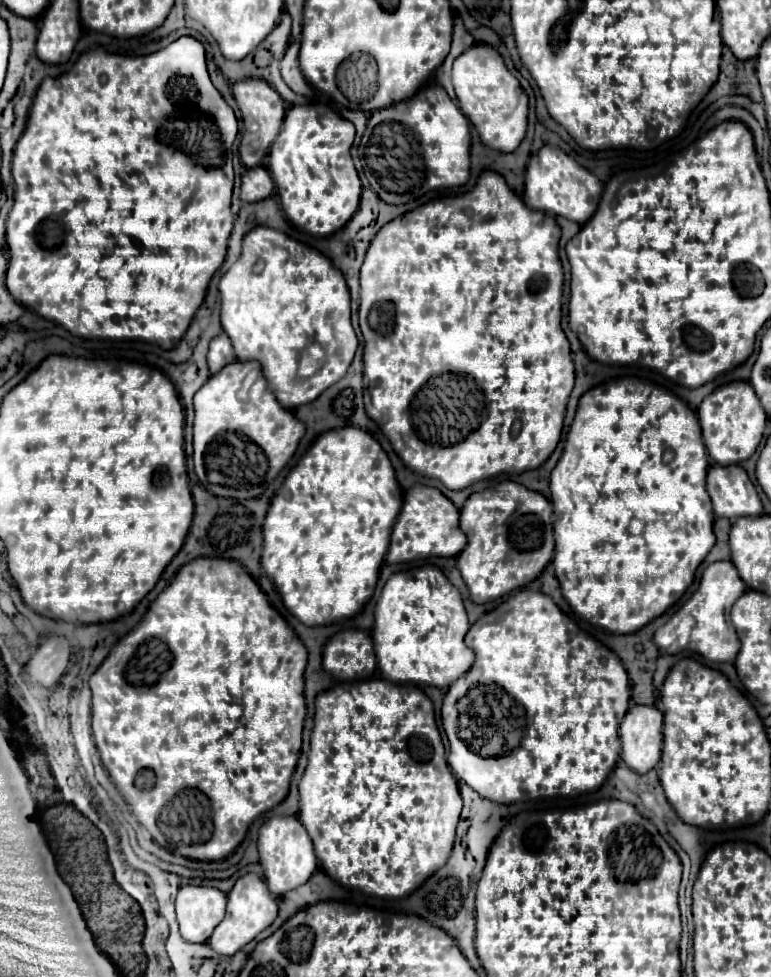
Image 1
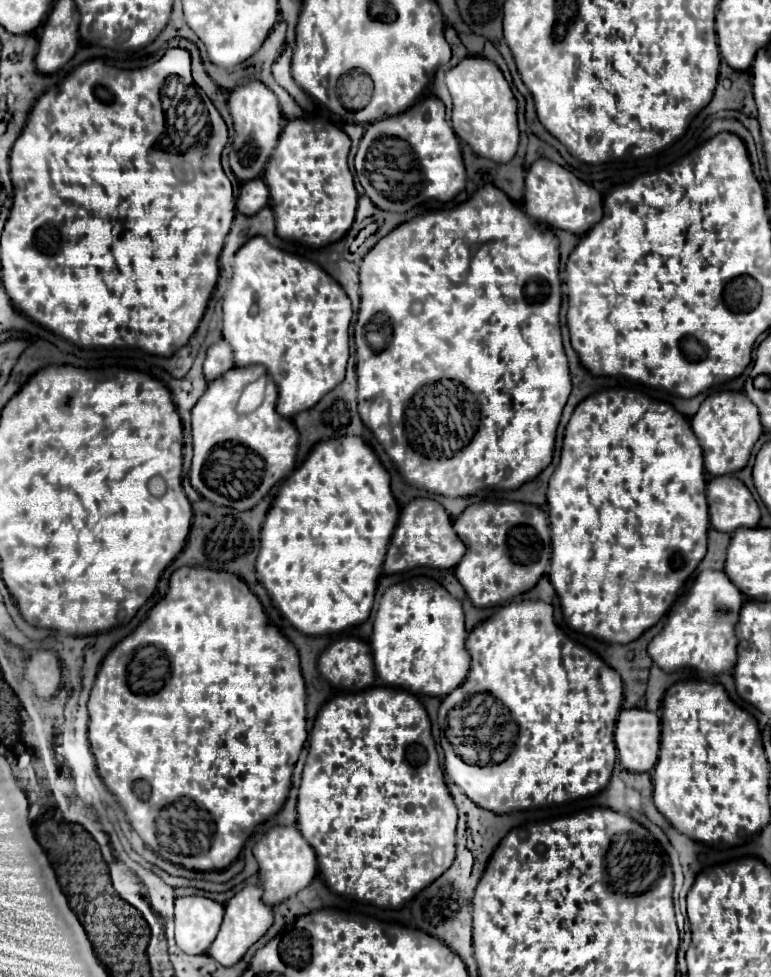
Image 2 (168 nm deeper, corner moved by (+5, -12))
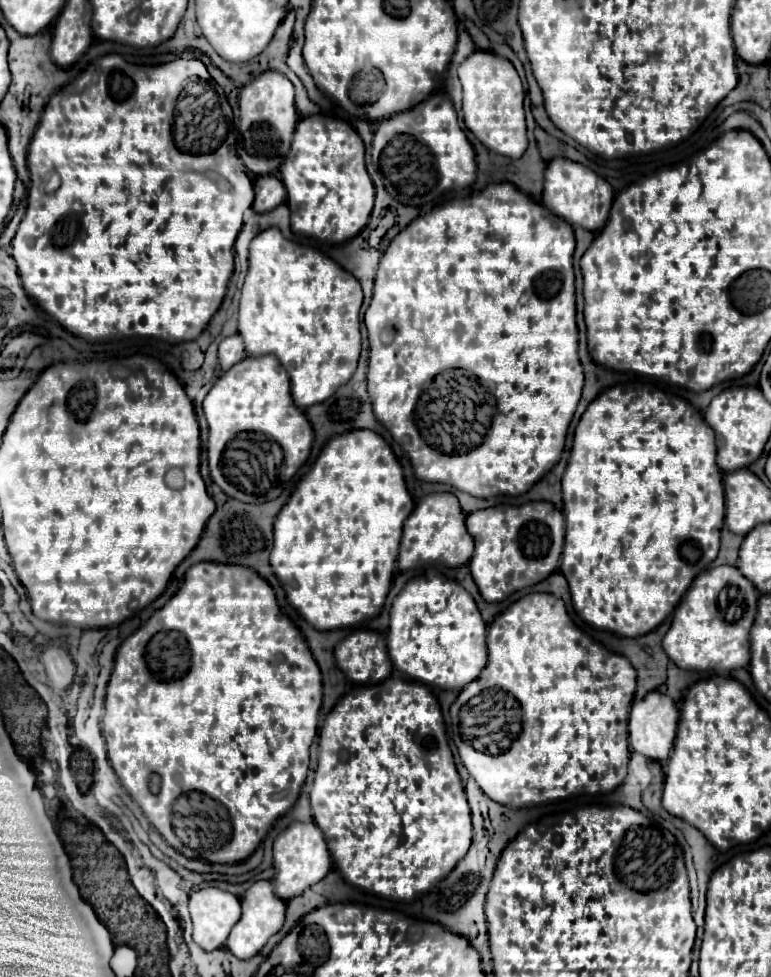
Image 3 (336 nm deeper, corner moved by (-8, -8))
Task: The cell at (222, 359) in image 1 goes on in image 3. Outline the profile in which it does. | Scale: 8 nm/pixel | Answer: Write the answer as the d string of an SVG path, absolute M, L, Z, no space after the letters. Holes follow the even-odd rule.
M239 334L223 338L219 342L219 364L221 364L223 372L227 372L231 366L241 362L243 358L245 358L245 346L243 346L243 340Z

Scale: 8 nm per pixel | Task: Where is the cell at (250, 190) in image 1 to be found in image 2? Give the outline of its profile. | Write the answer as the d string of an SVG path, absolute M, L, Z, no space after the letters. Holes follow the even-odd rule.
M256 178L256 180L248 180L242 188L240 188L240 196L236 202L236 208L246 214L246 216L254 216L258 210L262 210L268 204L268 186L264 184L264 180Z

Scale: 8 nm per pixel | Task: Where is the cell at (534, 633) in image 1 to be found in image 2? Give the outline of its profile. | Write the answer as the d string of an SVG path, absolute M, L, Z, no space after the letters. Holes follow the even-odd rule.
M520 600L504 604L494 616L480 622L470 632L466 648L472 656L468 678L442 700L438 722L446 724L448 714L446 736L506 736L506 758L502 758L502 748L488 738L488 752L484 752L486 762L478 766L466 764L442 735L440 745L446 754L444 770L448 782L458 784L470 800L480 804L480 808L488 808L496 814L544 804L562 804L606 788L616 764L614 724L622 706L622 680L618 672L588 648L574 644L554 624L552 606L542 600Z

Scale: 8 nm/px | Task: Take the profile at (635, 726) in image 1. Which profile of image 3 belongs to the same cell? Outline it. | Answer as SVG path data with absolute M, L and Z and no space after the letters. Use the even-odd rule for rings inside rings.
M649 692L643 700L635 702L633 710L631 710L631 718L629 718L631 750L647 756L651 760L665 762L669 758L671 748L673 748L673 740L675 740L675 732L677 732L677 718L679 718L679 710L667 694Z

